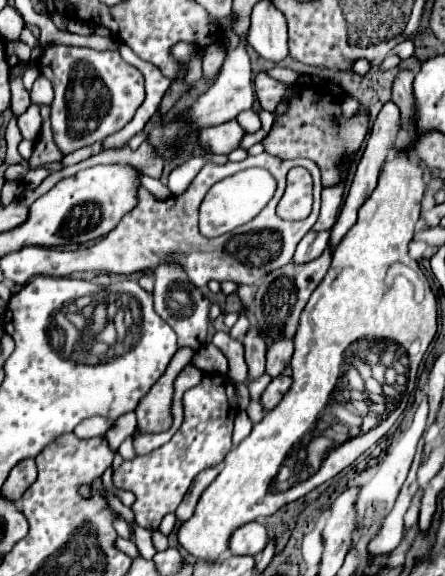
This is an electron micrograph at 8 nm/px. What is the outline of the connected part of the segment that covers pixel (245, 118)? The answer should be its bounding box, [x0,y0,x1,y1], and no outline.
[236,110,262,134]

